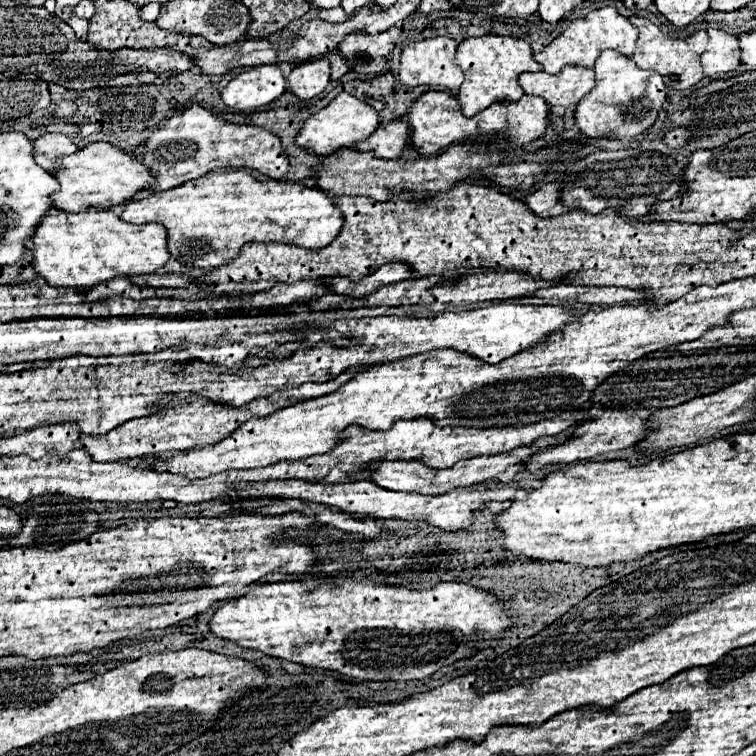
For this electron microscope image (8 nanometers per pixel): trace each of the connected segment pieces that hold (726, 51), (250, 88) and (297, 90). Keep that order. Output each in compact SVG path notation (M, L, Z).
M708 29L708 45L706 51L700 55L700 63L704 75L716 79L734 71L740 65L740 47L738 39L722 29Z
M258 65L242 71L224 91L222 101L234 111L254 111L278 99L286 89L286 79L278 65Z
M326 57L296 65L288 75L290 91L300 99L312 99L330 83L330 63Z

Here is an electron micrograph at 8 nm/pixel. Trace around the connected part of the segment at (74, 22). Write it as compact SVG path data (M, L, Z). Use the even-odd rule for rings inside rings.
M72 15L68 21L66 21L72 29L74 29L74 33L76 33L76 37L80 37L80 39L84 39L86 35L88 35L88 21L86 19L82 19L82 17L76 17L76 15Z

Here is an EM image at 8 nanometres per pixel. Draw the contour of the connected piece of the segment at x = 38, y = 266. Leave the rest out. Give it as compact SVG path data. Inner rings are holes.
M88 209L82 213L58 213L46 215L32 235L34 243L34 269L52 287L94 287L100 281L114 277L130 277L140 273L154 273L170 259L166 251L166 229L160 223L132 225L122 221L110 209Z

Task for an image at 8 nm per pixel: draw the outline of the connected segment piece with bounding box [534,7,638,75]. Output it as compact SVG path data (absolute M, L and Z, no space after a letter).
M602 7L596 11L590 11L588 15L576 19L570 23L570 27L560 33L544 51L536 53L534 59L544 67L546 73L556 75L562 67L566 65L584 65L584 67L594 67L596 57L604 51L604 49L614 49L626 57L632 55L634 45L638 39L638 29L626 19L622 17L616 7Z

